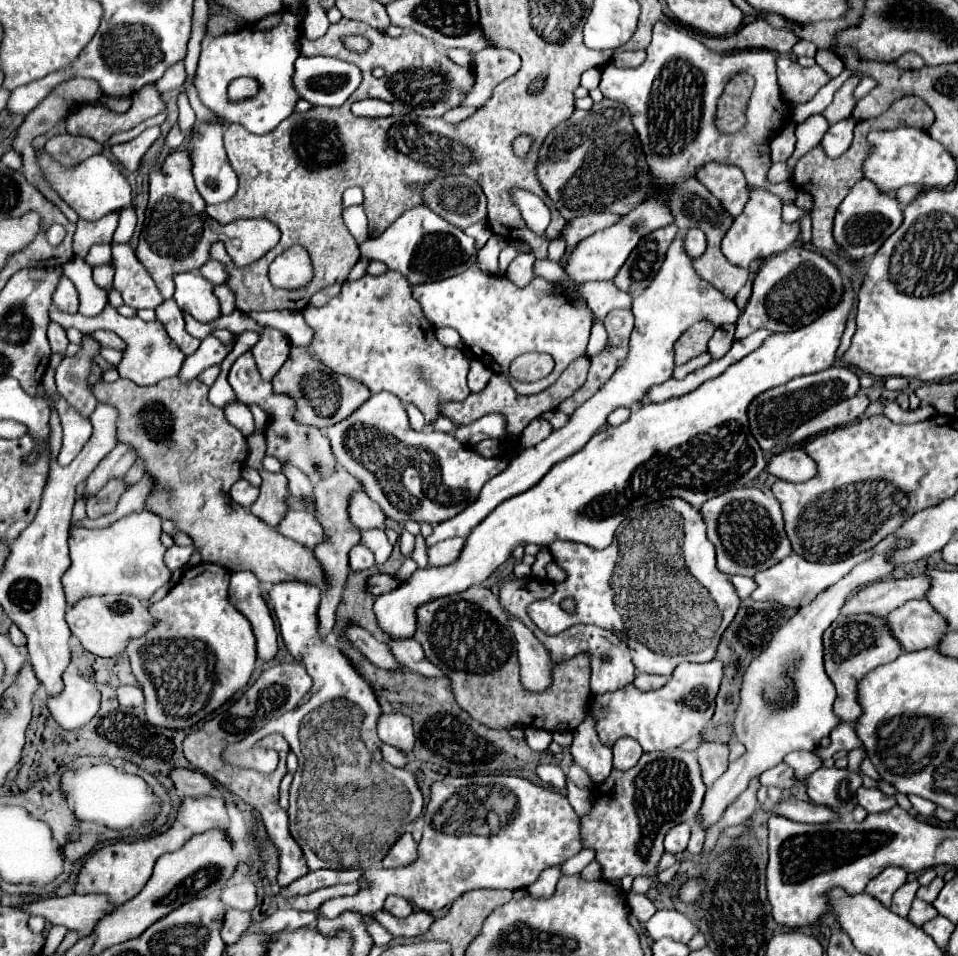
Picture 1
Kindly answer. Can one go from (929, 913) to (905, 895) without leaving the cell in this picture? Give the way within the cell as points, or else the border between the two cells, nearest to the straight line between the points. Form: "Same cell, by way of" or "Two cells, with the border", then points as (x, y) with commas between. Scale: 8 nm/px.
Two cells, with the border (907, 918), (912, 903), (915, 901), (916, 898)

